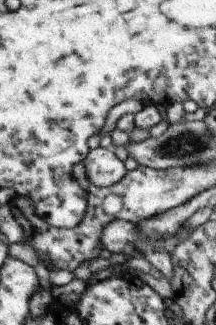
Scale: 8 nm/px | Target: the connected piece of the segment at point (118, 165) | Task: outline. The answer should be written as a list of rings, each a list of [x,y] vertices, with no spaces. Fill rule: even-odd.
[[[95,148],[83,163],[90,182],[99,187],[114,186],[128,174],[126,164],[116,156],[114,148]]]

